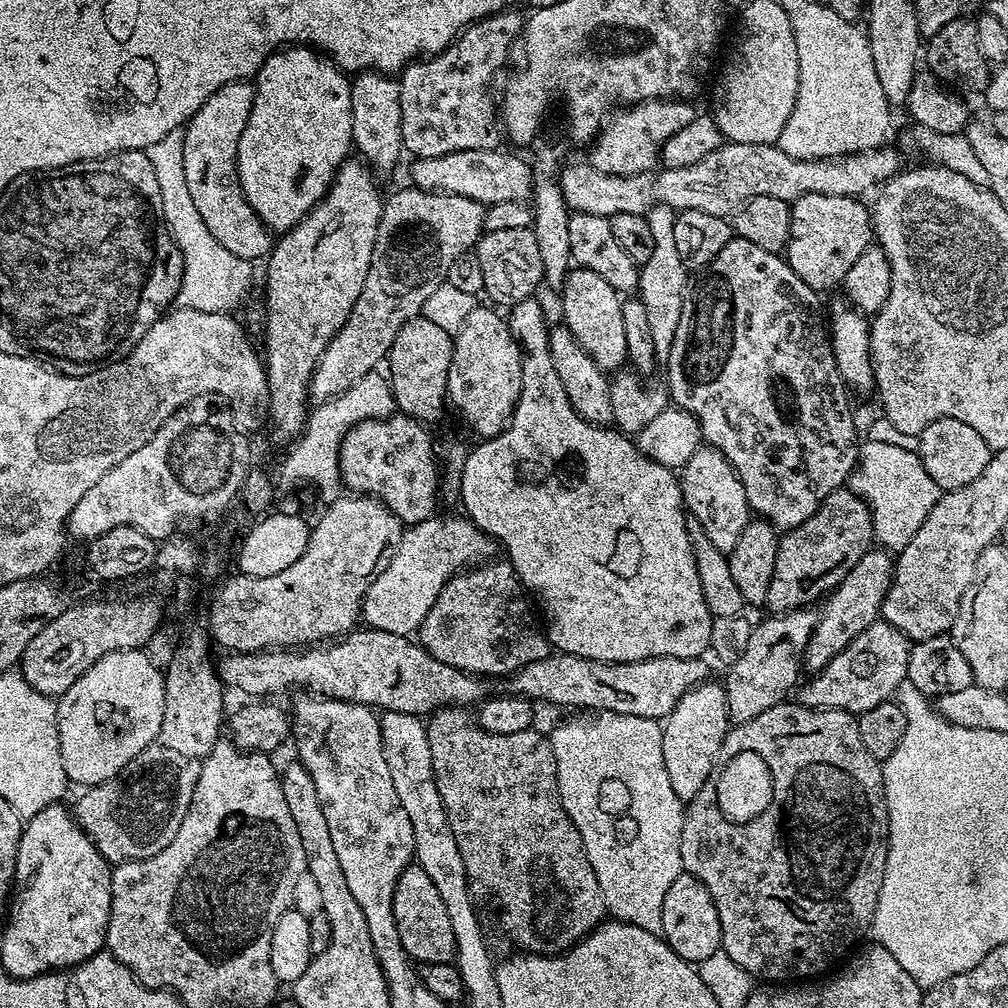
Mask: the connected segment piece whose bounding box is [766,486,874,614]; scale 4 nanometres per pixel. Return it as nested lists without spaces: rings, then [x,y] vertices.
[[[841,486],[824,499],[822,506],[797,528],[789,528],[780,536],[778,558],[774,558],[774,574],[770,578],[767,611],[772,614],[798,612],[812,606],[815,600],[823,601],[843,582],[846,574],[870,551],[874,544],[872,512],[857,493]]]

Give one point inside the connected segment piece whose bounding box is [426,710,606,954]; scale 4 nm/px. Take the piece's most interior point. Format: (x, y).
(500, 793)

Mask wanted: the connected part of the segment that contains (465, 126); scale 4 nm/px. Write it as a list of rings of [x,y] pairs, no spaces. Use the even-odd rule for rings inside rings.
[[[505,10],[497,12],[494,16],[488,16],[485,20],[477,20],[475,24],[469,24],[459,36],[456,37],[456,41],[450,45],[446,51],[440,52],[436,56],[429,56],[427,58],[421,58],[408,65],[399,73],[398,83],[400,86],[400,105],[402,106],[402,138],[404,139],[404,152],[410,154],[416,158],[438,158],[442,154],[450,154],[451,152],[461,152],[462,150],[478,150],[480,148],[496,148],[498,142],[496,142],[496,132],[498,136],[498,104],[494,99],[494,92],[488,87],[492,84],[492,79],[496,76],[496,71],[500,67],[505,67],[506,57],[511,53],[516,39],[520,37],[520,33],[524,30],[525,17],[519,16],[519,11]]]

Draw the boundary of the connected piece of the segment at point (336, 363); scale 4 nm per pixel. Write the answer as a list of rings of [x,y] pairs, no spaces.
[[[415,186],[407,187],[398,189],[392,197],[384,200],[384,213],[380,215],[374,250],[370,254],[370,270],[366,270],[366,282],[362,282],[362,294],[358,294],[358,302],[354,302],[354,310],[350,310],[350,318],[316,364],[312,383],[308,385],[308,395],[313,401],[333,400],[368,372],[377,371],[392,349],[394,338],[398,338],[398,330],[423,313],[426,298],[430,298],[430,294],[447,281],[454,258],[463,252],[473,251],[484,232],[485,205],[446,192],[424,192]]]

